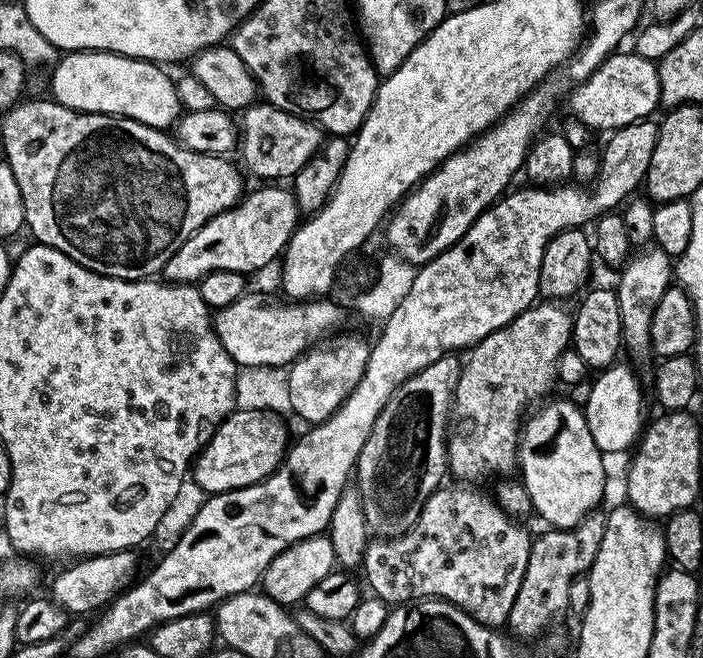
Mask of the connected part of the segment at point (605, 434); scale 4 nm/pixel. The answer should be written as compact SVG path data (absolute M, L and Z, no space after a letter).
M623 362L612 364L597 376L600 377L591 381L590 400L583 407L586 426L590 426L590 435L601 454L627 453L639 441L645 423L644 396L640 393L640 384Z

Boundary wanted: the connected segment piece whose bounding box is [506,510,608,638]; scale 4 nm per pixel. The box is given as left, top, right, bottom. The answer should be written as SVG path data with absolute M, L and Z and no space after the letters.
M597 510L590 513L582 522L575 524L573 528L549 527L544 530L548 532L533 539L530 558L526 562L526 574L522 574L522 586L518 586L518 598L514 598L514 606L510 606L506 623L507 631L513 637L543 637L551 629L548 627L563 612L569 611L570 586L591 568L598 554L598 546L602 546L602 534L607 521L607 515Z

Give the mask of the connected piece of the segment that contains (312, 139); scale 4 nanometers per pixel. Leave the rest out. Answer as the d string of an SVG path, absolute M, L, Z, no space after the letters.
M257 102L251 108L245 108L239 117L238 128L242 133L238 156L244 159L243 167L261 176L264 182L284 182L287 176L288 179L295 178L298 170L302 170L302 166L316 156L326 139L320 125L267 102Z

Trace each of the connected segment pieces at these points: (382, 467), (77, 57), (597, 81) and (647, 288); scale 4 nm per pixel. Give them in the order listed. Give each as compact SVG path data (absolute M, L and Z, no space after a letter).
M456 354L430 362L426 370L418 370L418 374L402 382L402 386L390 394L390 402L386 402L382 414L378 414L378 422L374 422L374 430L370 430L370 438L366 438L366 446L362 446L362 454L356 459L354 469L354 487L360 493L362 514L368 523L369 533L377 537L397 537L408 532L418 522L422 506L432 491L445 483L450 413L454 408L461 367L461 357Z
M70 52L61 55L51 69L51 99L79 112L101 112L125 116L151 128L168 130L182 115L176 93L176 80L168 77L161 65L150 60L135 60L117 52Z
M617 50L608 56L580 84L573 87L566 105L571 115L589 130L601 128L604 134L611 134L622 126L630 126L639 120L649 119L660 102L660 69L657 61L637 56L635 51Z
M652 246L641 256L633 255L622 268L619 269L620 284L615 285L618 298L618 310L622 314L624 327L623 347L632 351L636 360L653 359L654 353L650 342L650 322L654 318L654 306L658 306L662 294L674 280L674 260L667 256L660 248Z

